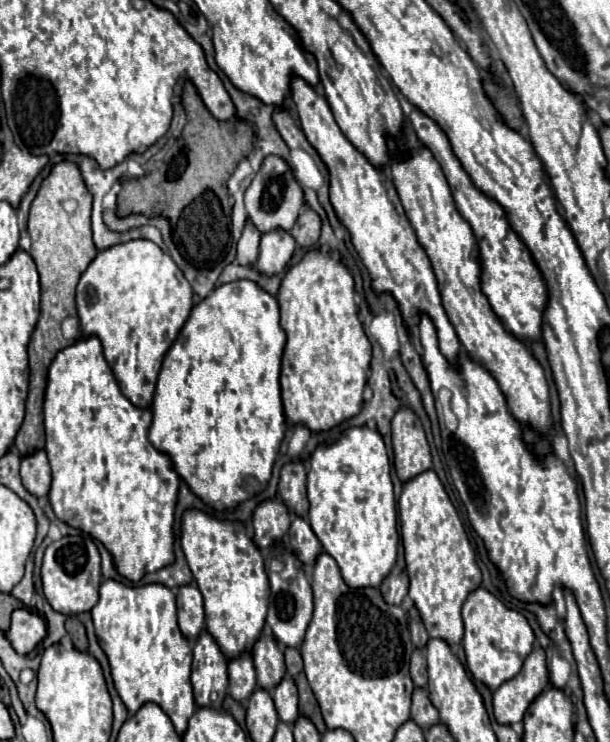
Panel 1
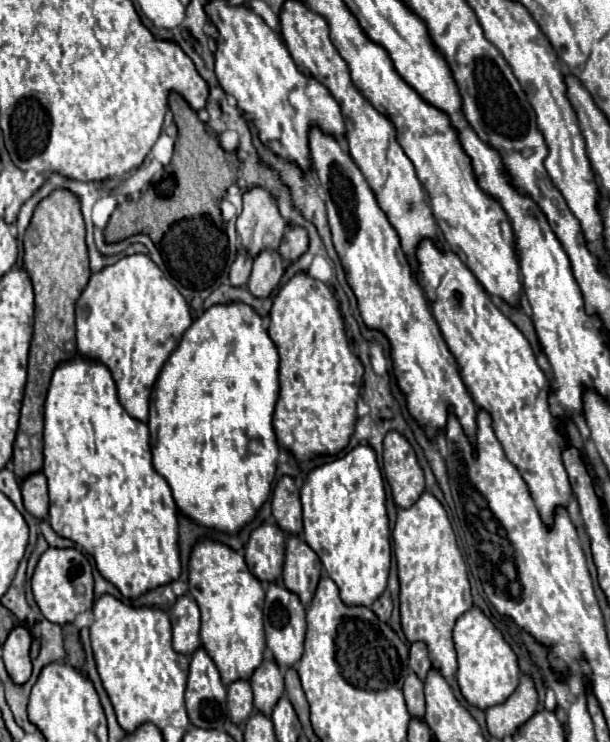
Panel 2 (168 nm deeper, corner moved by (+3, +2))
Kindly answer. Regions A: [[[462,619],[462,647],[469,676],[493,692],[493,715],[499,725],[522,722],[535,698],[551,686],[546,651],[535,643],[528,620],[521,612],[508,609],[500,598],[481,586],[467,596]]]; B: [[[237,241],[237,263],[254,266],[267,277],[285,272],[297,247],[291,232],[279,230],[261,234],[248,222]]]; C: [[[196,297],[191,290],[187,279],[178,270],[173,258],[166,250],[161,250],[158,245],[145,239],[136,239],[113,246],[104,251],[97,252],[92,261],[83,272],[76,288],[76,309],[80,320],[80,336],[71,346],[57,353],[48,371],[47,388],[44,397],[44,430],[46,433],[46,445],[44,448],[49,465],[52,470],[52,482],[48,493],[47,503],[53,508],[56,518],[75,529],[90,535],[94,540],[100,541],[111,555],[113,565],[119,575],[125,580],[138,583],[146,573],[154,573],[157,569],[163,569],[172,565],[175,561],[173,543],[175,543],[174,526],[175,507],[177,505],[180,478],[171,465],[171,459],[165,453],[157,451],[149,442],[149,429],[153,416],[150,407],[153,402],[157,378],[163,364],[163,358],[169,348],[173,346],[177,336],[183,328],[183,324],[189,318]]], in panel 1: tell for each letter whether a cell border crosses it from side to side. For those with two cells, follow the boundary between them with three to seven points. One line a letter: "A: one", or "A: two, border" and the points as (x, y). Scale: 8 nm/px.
A: two, border (535, 643), (518, 673), (501, 684), (493, 692)
B: two, border (262, 234), (259, 239), (258, 254), (254, 265)
C: two, border (81, 337), (94, 336), (99, 341), (103, 356), (120, 391), (136, 406), (149, 409)

